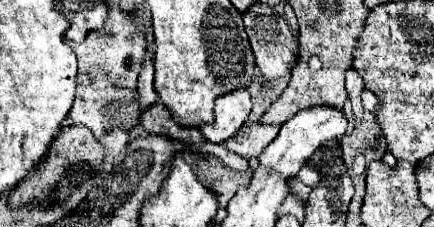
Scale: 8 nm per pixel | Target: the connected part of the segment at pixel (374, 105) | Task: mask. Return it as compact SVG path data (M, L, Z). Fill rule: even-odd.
M364 88L364 94L362 94L362 104L364 104L364 110L366 112L372 112L376 114L376 110L380 110L380 102L378 102L378 96L374 96L370 90Z

